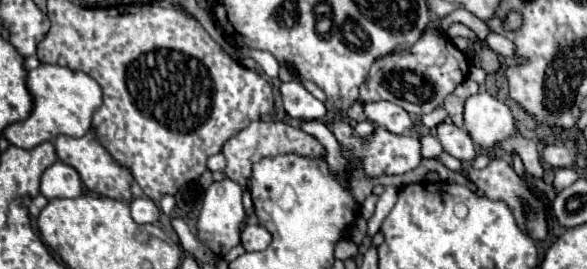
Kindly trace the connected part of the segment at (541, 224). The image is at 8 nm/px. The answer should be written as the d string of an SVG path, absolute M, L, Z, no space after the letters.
M494 157L488 167L480 169L480 171L474 171L470 169L468 173L468 179L480 189L484 191L484 195L492 201L504 201L508 205L508 209L512 211L520 231L524 231L528 237L532 237L534 241L544 241L548 237L548 221L546 221L546 205L542 203L542 199L536 195L536 191L528 185L528 181L520 175L516 175L516 171L512 169L512 165L504 159L498 159Z

